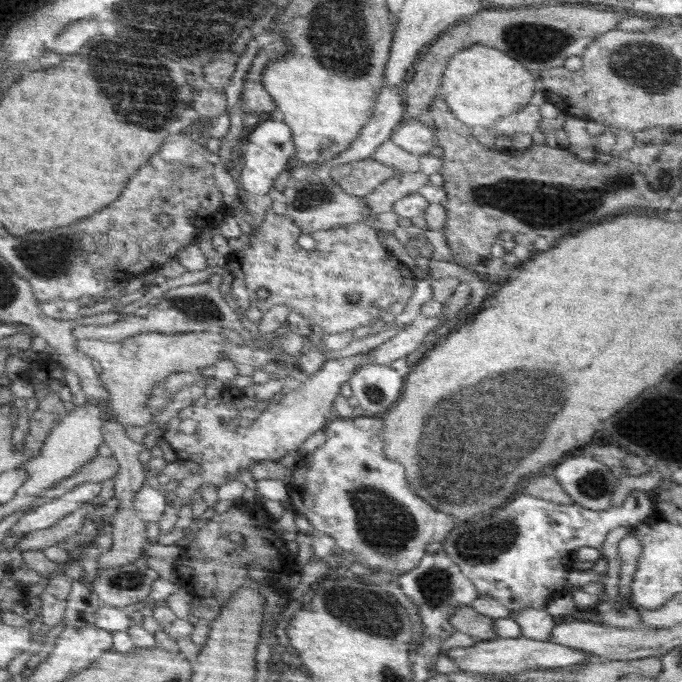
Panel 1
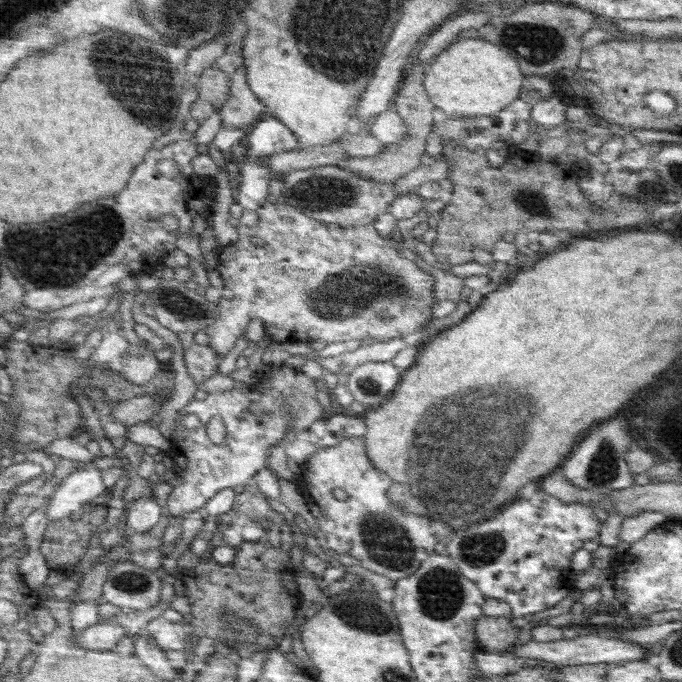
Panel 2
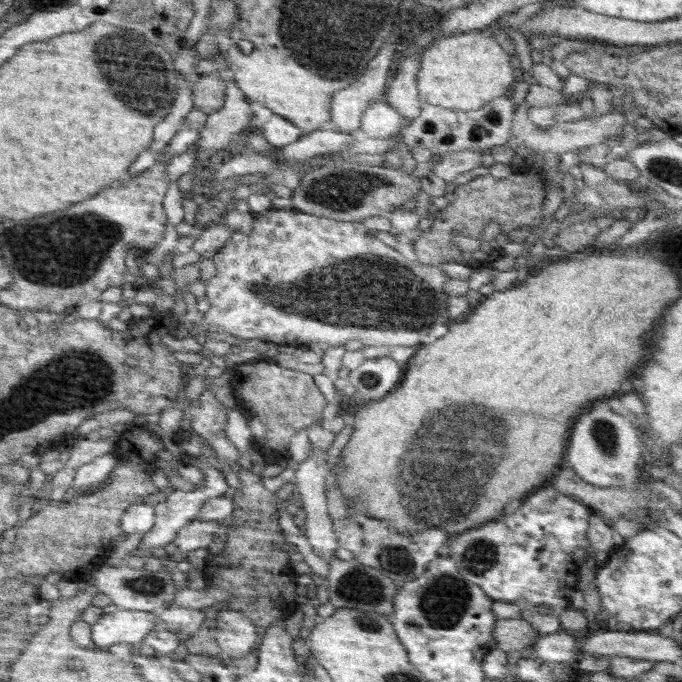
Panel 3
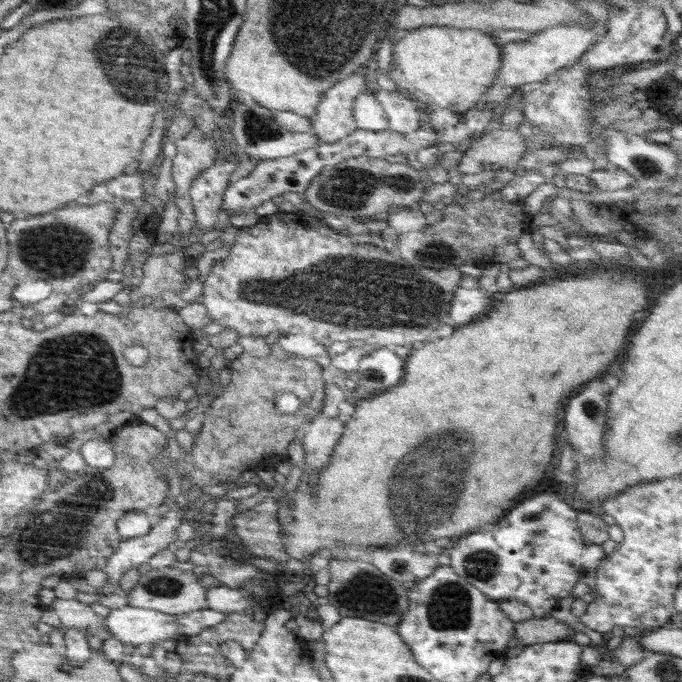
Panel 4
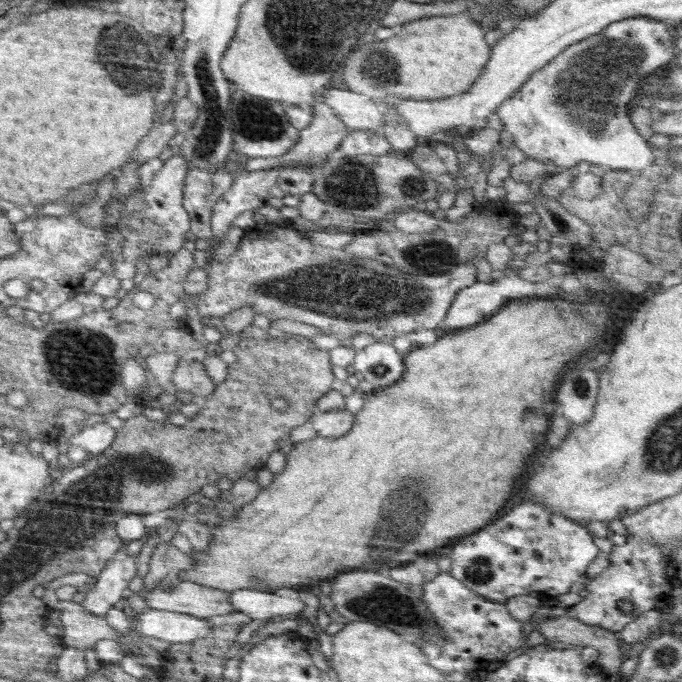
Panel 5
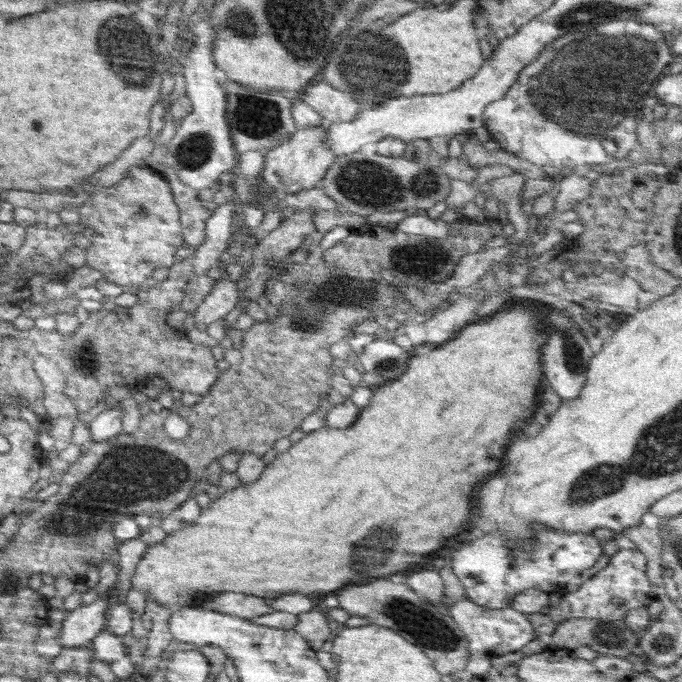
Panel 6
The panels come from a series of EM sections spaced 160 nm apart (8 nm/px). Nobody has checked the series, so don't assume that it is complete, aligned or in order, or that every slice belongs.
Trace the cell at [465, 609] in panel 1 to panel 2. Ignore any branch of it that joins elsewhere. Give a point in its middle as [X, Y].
[495, 634]

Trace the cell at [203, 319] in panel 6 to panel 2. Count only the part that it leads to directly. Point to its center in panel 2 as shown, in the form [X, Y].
[308, 281]

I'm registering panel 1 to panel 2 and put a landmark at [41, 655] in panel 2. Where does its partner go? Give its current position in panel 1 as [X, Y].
[41, 655]

